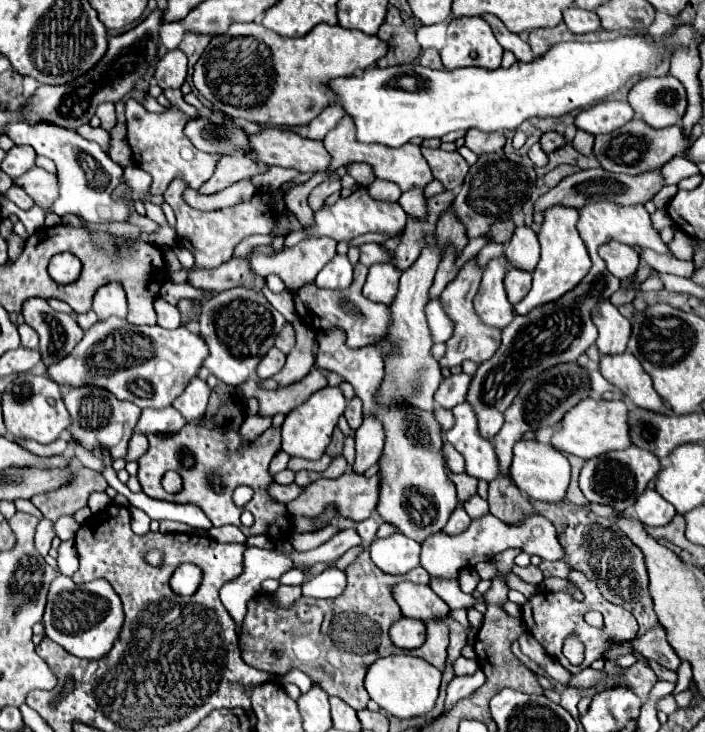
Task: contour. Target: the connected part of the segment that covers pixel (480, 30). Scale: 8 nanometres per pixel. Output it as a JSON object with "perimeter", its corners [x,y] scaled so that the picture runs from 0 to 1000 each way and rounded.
{"perimeter":[[[647,25],[635,33],[633,63],[624,68],[633,96],[678,90],[704,96],[712,82],[712,63],[687,25]]]}

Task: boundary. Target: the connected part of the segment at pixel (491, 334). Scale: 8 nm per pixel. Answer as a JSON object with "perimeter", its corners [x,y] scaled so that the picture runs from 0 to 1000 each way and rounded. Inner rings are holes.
{"perimeter":[[[672,355],[661,358],[652,369],[652,374],[647,377],[647,383],[641,383],[624,410],[627,410],[627,418],[633,423],[633,429],[644,437],[644,456],[641,462],[633,467],[635,478],[633,478],[633,486],[624,492],[624,500],[650,500],[655,497],[658,492],[670,492],[675,497],[684,497],[689,492],[695,492],[701,484],[704,484],[704,475],[709,473],[709,451],[706,448],[692,448],[678,432],[675,432],[675,423],[670,421],[670,410],[678,399],[678,391],[681,391],[681,380],[684,380],[684,366],[675,363]]]}

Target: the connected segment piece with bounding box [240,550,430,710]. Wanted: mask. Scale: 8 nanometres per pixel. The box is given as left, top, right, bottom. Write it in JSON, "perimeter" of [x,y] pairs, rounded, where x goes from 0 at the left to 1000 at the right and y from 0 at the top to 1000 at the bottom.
{"perimeter":[[[522,751],[491,773],[494,801],[474,820],[448,820],[428,814],[414,831],[397,831],[386,811],[369,809],[352,822],[352,839],[343,861],[352,866],[352,877],[343,880],[343,899],[352,910],[374,915],[389,923],[403,923],[409,915],[428,915],[445,934],[454,934],[465,951],[485,954],[502,970],[516,970],[525,951],[516,940],[516,923],[522,910],[542,896],[570,893],[550,869],[550,858],[570,842],[567,828],[556,817],[556,801],[570,792],[607,798],[610,787],[599,773],[584,776],[570,787],[545,784],[528,765]]]}

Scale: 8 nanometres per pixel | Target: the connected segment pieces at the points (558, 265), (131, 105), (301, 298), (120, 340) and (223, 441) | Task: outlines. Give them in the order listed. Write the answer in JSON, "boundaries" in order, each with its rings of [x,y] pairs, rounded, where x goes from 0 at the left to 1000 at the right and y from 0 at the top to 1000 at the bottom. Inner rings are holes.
{"boundaries":[[[[783,281],[772,292],[772,306],[769,317],[763,317],[763,331],[769,339],[769,350],[763,363],[755,372],[755,393],[752,399],[729,418],[729,426],[738,432],[746,432],[755,421],[766,421],[783,410],[791,410],[803,399],[809,399],[823,383],[834,374],[837,369],[837,350],[834,342],[817,314],[820,303],[820,290],[817,284],[803,284],[803,281]]],[[[193,137],[179,139],[179,169],[182,169],[182,197],[187,202],[193,224],[216,240],[213,265],[231,266],[243,247],[252,239],[275,260],[281,260],[306,232],[309,210],[284,208],[261,183],[261,169],[267,161],[250,145],[241,145],[230,156],[210,153]]],[[[511,358],[502,363],[502,383],[491,396],[460,396],[460,393],[451,393],[448,385],[431,388],[431,393],[426,393],[426,399],[420,399],[420,404],[414,404],[420,429],[431,437],[431,423],[434,423],[440,432],[440,445],[451,454],[482,448],[491,456],[491,470],[496,475],[513,475],[513,473],[539,467],[539,462],[545,462],[545,456],[553,445],[553,421],[545,415],[525,413],[513,404],[516,385],[511,383],[511,372],[519,372],[516,366],[519,363]]],[[[159,432],[153,437],[136,440],[128,451],[122,451],[113,470],[91,492],[65,503],[65,514],[85,527],[113,530],[125,525],[125,527],[148,530],[159,536],[167,546],[182,546],[196,557],[235,557],[261,536],[270,516],[281,511],[292,486],[295,486],[295,475],[289,464],[281,456],[270,454],[267,448],[255,445],[250,451],[235,451],[227,445],[190,445],[173,434]]],[[[315,549],[312,557],[304,563],[301,574],[289,568],[284,574],[267,577],[255,590],[244,596],[207,593],[213,609],[210,617],[196,628],[196,658],[213,680],[252,689],[281,689],[298,708],[301,719],[329,716],[338,719],[349,732],[380,730],[397,740],[411,730],[414,721],[411,702],[406,699],[403,689],[380,678],[380,661],[389,658],[380,645],[380,634],[397,615],[397,585],[383,585],[363,601],[346,604],[340,598],[340,582],[346,571],[349,563],[340,549]],[[238,642],[252,645],[261,656],[261,667],[252,675],[238,675],[227,661],[230,648]],[[340,661],[355,664],[360,669],[360,680],[346,694],[338,694],[329,686],[329,672]],[[346,697],[355,697],[360,702],[360,716],[355,721],[346,721],[340,716],[340,702]]]]}

